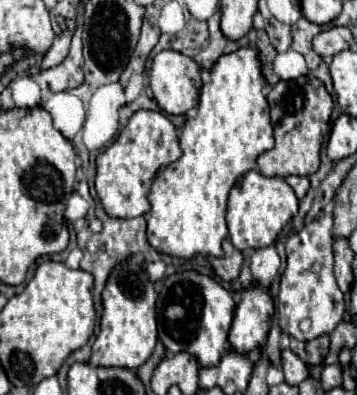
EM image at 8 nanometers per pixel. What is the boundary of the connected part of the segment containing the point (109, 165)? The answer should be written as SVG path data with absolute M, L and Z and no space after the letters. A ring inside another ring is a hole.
M135 112L117 140L97 158L95 190L105 212L111 218L135 218L147 214L151 208L147 196L157 172L181 158L181 154L177 128L163 112Z

